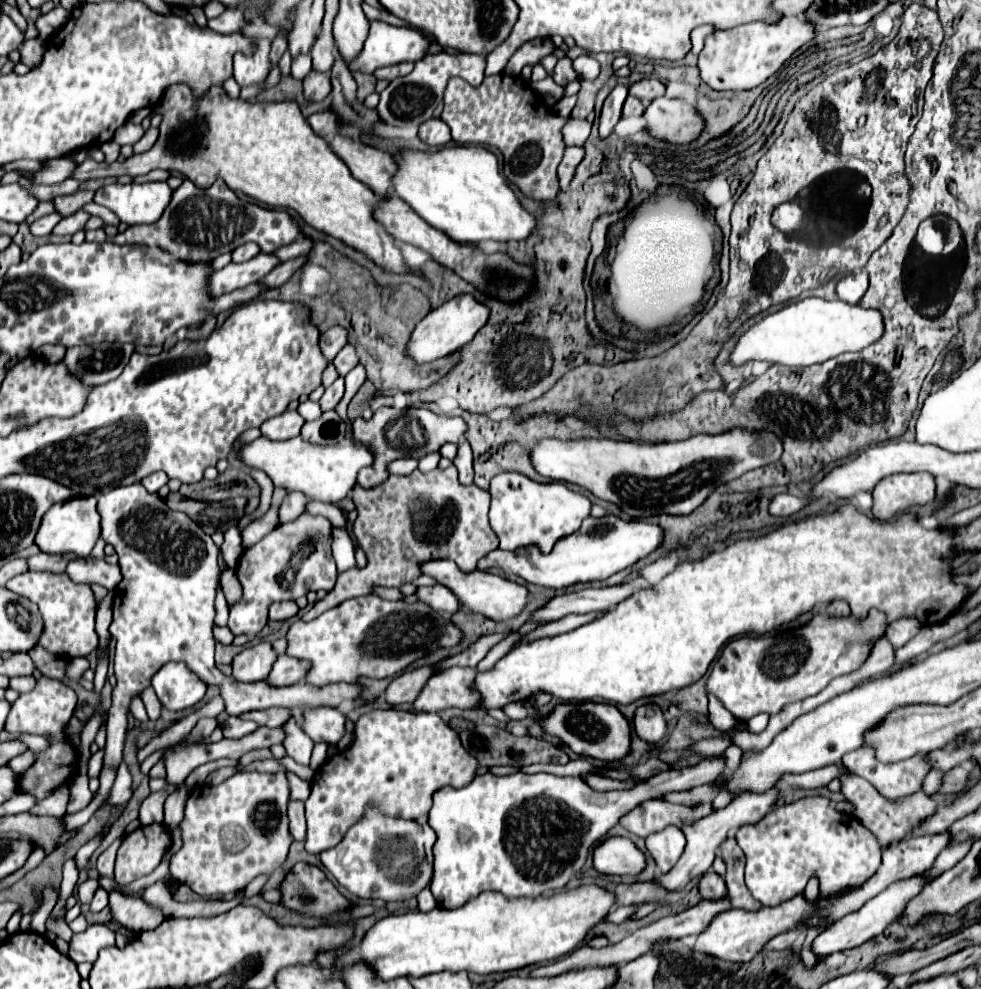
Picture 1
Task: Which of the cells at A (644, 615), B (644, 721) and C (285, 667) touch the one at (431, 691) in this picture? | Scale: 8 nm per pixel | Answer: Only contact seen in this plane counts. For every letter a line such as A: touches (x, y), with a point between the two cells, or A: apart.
A: touches (473, 690)
B: apart
C: apart

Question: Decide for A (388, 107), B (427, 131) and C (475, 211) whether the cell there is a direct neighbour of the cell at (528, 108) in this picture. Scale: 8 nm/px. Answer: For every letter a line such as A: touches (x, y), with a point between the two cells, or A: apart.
A: touches (461, 79)
B: touches (449, 128)
C: touches (473, 144)

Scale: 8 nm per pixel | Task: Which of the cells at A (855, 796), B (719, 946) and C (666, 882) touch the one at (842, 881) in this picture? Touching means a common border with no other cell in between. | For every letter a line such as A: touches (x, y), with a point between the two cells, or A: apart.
A: touches (877, 838)
B: touches (783, 902)
C: touches (755, 822)

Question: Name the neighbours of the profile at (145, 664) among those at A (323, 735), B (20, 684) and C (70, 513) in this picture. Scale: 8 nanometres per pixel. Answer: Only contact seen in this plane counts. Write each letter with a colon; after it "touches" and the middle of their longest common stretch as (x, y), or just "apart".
A: touches (317, 707)
B: apart
C: touches (99, 515)

